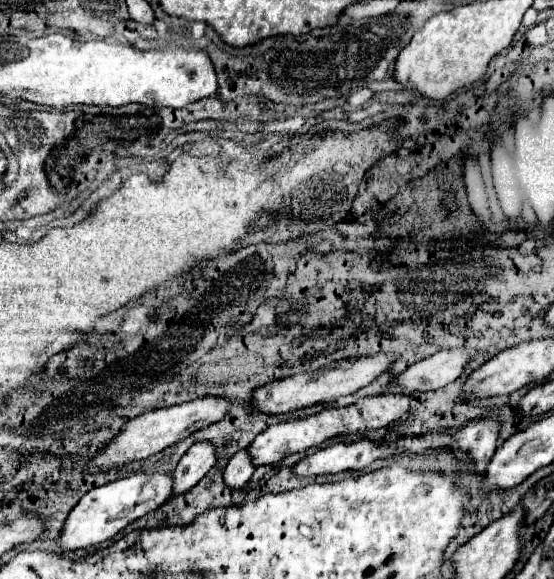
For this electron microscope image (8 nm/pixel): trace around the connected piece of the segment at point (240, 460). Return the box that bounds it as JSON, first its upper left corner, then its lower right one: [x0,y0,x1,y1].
[224,448,256,488]

